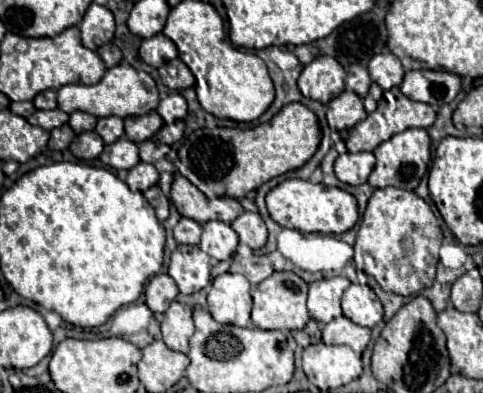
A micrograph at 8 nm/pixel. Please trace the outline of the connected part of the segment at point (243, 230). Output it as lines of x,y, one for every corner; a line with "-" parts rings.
243,212
235,222
231,222
231,228
237,232
239,242
251,246
253,250
267,242
267,226
257,212

